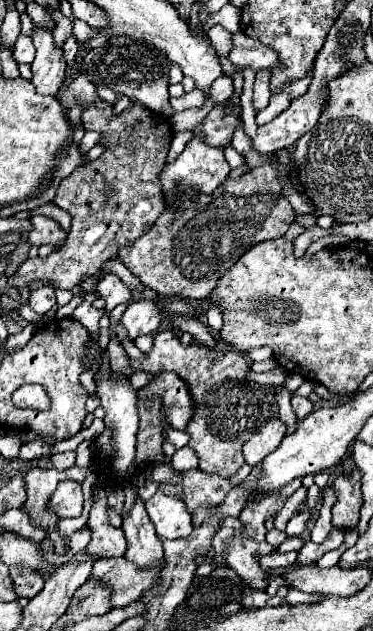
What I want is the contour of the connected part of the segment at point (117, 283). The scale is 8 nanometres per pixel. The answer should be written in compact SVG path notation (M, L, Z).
M108 273L108 275L104 275L104 277L100 279L100 283L98 283L98 293L100 293L100 297L104 297L104 301L106 301L104 308L106 313L110 313L112 309L114 309L116 305L120 305L120 303L130 303L130 301L132 301L132 293L130 293L128 285L122 283L122 279L120 279L118 275L114 275L114 273Z

